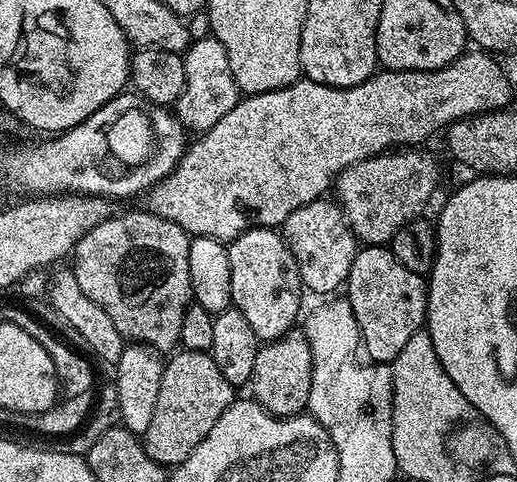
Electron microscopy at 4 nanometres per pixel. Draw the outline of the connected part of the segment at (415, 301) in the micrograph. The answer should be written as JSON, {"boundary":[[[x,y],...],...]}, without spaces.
{"boundary":[[[366,245],[358,250],[352,261],[352,269],[344,284],[344,297],[356,313],[356,325],[360,325],[360,337],[368,357],[378,363],[393,364],[394,356],[408,340],[423,330],[426,322],[427,280],[412,273],[386,245]]]}

